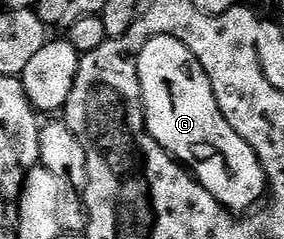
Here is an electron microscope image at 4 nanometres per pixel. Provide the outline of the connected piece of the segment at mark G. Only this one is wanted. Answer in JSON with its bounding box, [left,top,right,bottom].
[138,61,268,215]

